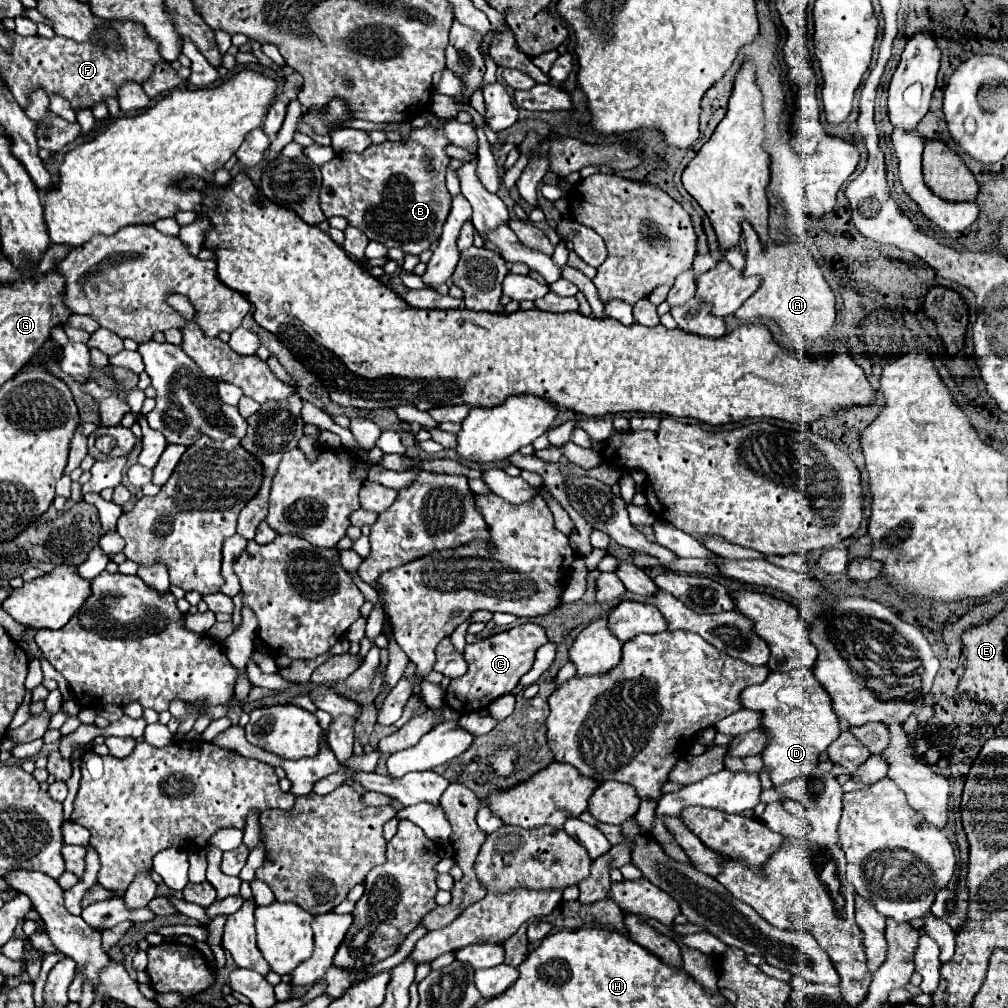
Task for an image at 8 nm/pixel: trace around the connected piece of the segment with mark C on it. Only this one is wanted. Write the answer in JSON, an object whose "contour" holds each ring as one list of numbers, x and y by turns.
{"contour":[[522,624,490,638,476,640,474,644,466,644,464,658,468,662,468,672,448,684,444,696,446,706,450,706,460,716,468,712,482,712,490,702,508,694,520,682,520,678,532,668,536,650,546,642,548,638,544,628,538,624]]}

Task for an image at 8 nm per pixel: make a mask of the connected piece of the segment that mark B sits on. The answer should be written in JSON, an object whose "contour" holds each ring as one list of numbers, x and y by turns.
{"contour":[[434,126,412,130,406,142,372,144,362,154,340,152,328,164,322,166,322,192,320,208,326,218,344,216,352,226,360,228,370,240,382,242,386,248,402,248,406,254,420,254,430,248,442,234,442,224,450,212,450,192,446,188,446,166,450,156,446,154,448,140,442,130]]}

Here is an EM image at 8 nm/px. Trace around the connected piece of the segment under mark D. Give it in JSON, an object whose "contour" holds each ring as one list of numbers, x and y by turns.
{"contour":[[796,668,790,672,770,672,762,684,744,690,742,704,744,708,760,710,764,714,762,728,770,732,772,740,760,756,770,768,774,786,782,786,812,772,818,764,818,756,826,752,840,734,840,720,832,710,830,696,812,670]]}

